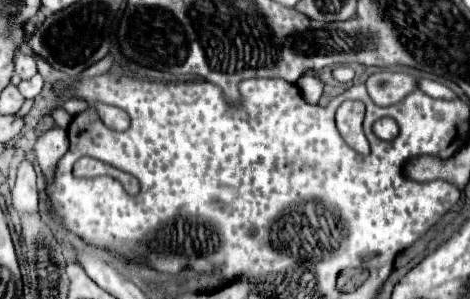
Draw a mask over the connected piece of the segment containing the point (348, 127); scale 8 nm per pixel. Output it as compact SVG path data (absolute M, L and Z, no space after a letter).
M345 102L335 120L337 120L337 130L341 138L359 154L367 156L369 154L369 142L363 134L363 116L365 116L365 106L361 102Z

